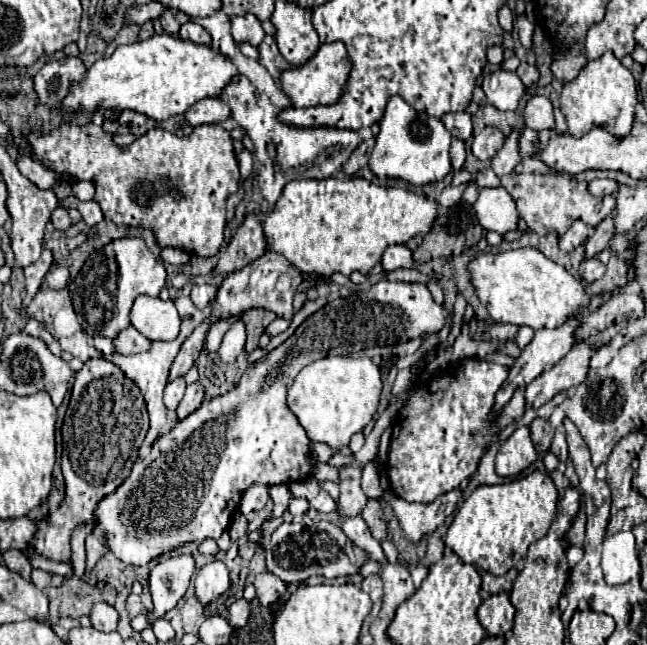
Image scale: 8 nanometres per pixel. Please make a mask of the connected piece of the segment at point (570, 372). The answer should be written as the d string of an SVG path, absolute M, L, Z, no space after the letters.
M578 342L556 366L552 366L552 370L544 372L534 382L530 382L530 386L526 386L526 402L534 408L540 408L558 392L582 384L582 380L586 380L592 354L594 350L588 344Z

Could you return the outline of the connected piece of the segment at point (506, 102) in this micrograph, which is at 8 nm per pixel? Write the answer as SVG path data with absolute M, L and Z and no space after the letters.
M500 68L484 78L482 90L486 92L488 102L498 110L516 110L526 88L522 80L516 76L516 72Z

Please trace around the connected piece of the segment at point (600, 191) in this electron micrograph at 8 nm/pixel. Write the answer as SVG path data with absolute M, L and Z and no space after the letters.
M592 180L590 184L588 184L588 190L590 190L590 194L594 194L596 198L602 198L602 196L606 196L606 194L612 194L612 190L616 188L618 184L614 182L614 180Z

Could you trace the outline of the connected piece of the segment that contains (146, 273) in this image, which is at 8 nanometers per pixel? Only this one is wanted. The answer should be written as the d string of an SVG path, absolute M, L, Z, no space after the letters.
M118 238L94 250L70 284L78 322L88 336L114 338L122 328L130 326L130 308L136 296L158 296L166 284L166 268L142 238Z

